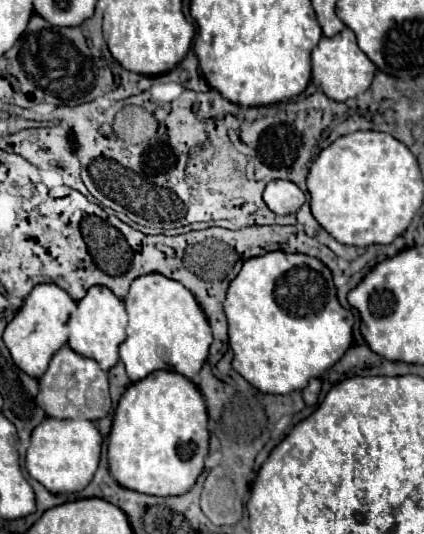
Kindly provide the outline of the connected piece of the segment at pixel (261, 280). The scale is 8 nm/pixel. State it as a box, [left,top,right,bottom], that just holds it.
[223,252,353,394]

